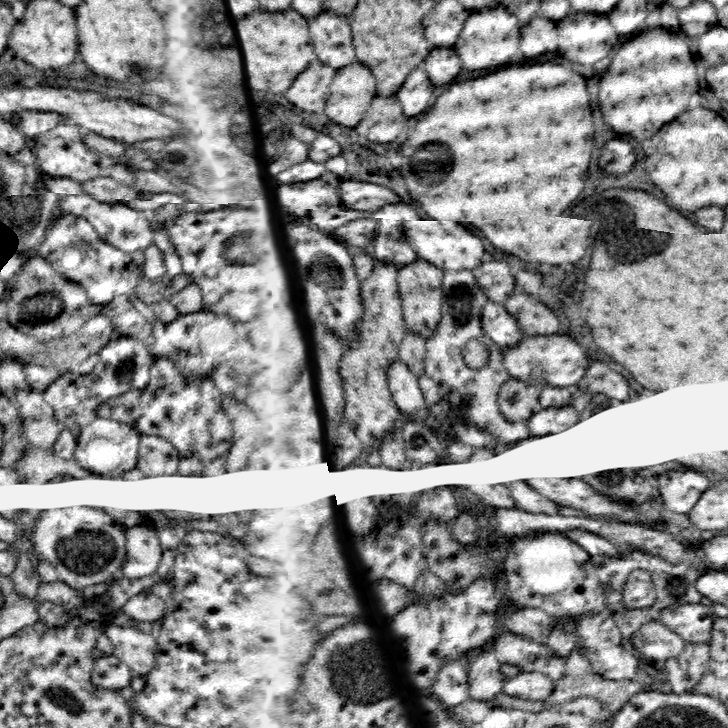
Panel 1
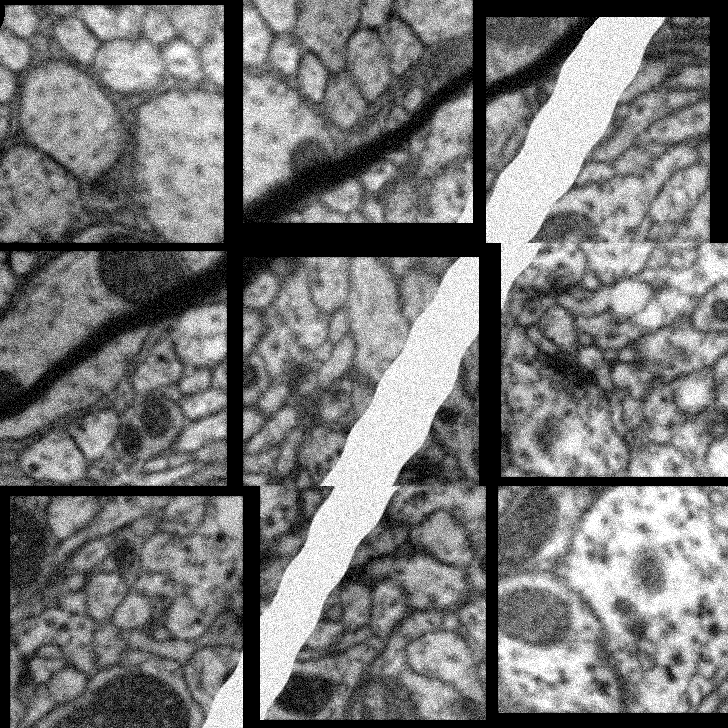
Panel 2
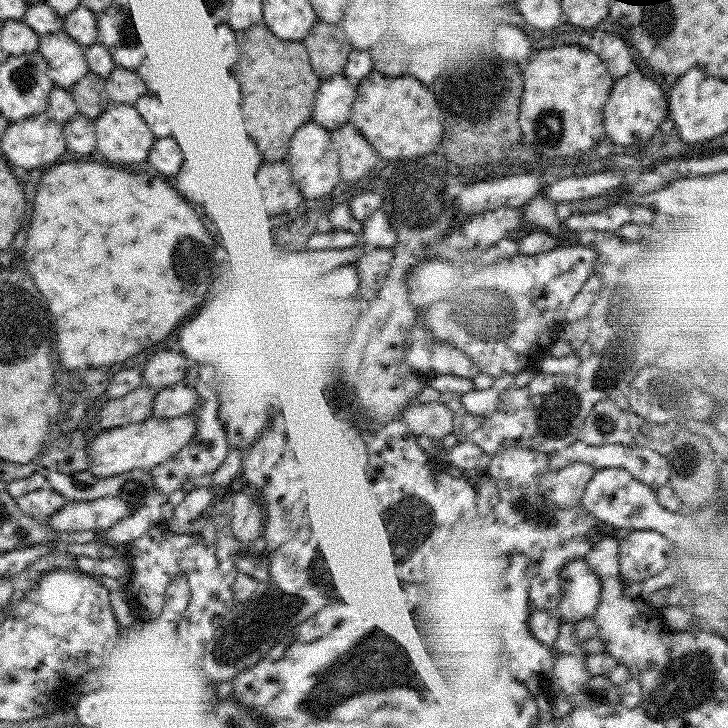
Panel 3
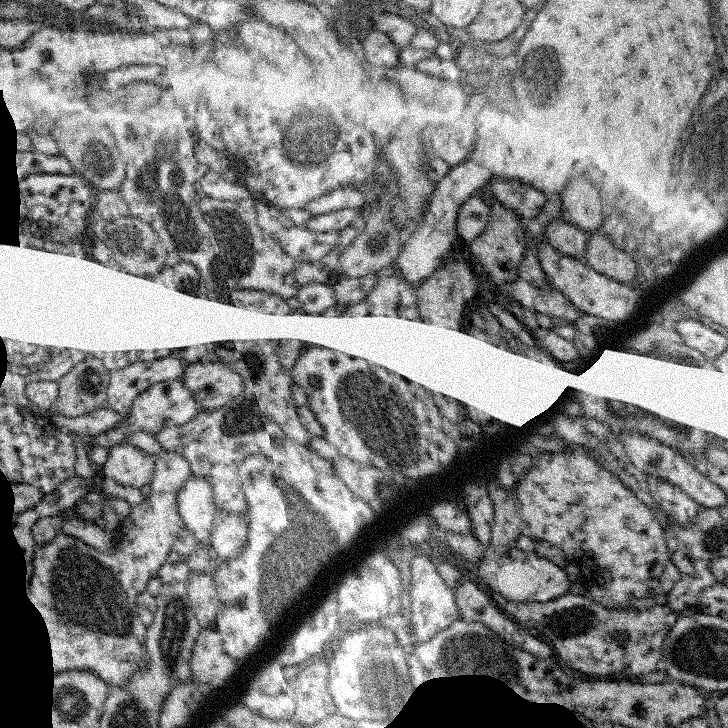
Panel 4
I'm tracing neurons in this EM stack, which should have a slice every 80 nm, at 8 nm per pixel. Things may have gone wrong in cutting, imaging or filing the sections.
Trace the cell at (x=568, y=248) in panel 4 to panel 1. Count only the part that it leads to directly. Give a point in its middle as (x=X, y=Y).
(x=502, y=327)

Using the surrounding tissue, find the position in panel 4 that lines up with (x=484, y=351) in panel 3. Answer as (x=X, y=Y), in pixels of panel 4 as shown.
(x=307, y=184)

